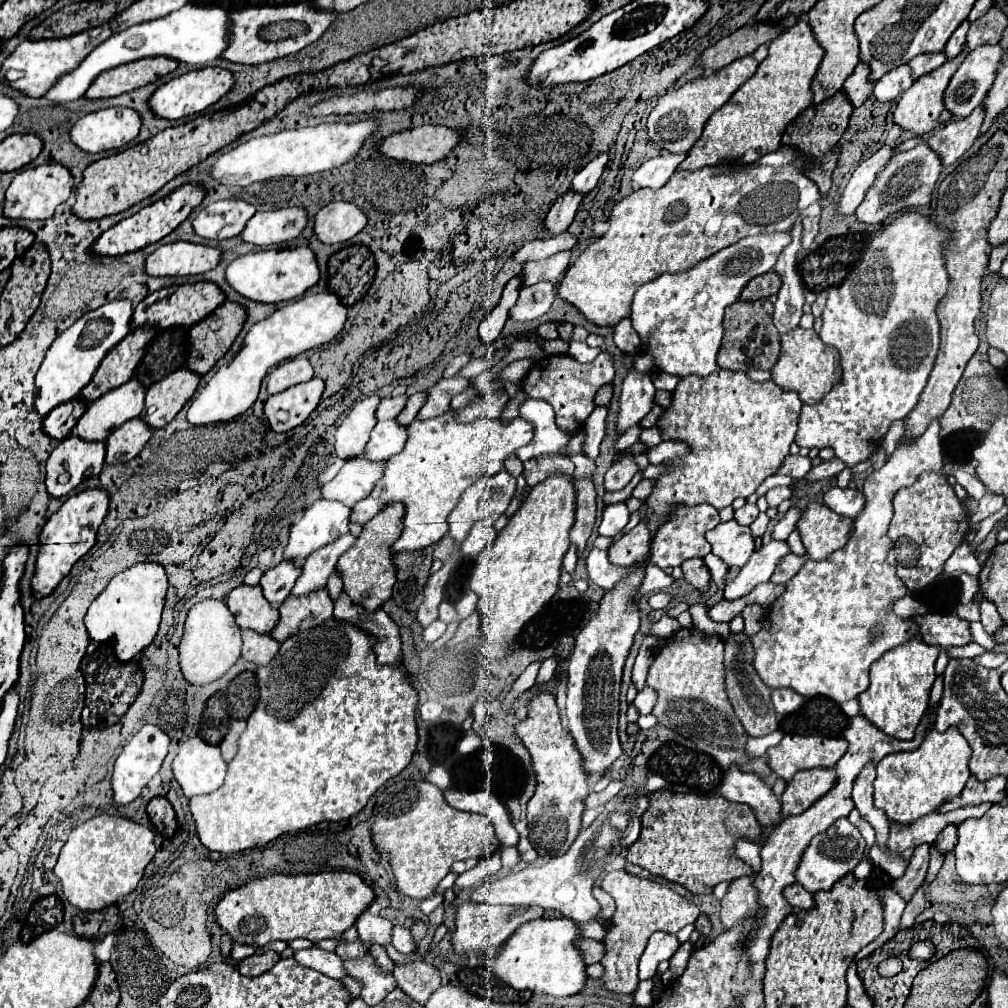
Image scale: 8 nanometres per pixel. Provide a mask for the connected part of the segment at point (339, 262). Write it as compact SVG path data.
M350 245L334 253L328 261L328 289L340 297L344 305L364 299L374 283L376 259L366 245Z

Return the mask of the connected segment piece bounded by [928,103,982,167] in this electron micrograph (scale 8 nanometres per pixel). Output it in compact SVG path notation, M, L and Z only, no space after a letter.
M982 103L976 107L974 113L970 113L970 117L946 123L940 131L936 131L928 139L928 145L942 157L944 167L952 165L976 141L976 137L980 135L980 127L982 127Z

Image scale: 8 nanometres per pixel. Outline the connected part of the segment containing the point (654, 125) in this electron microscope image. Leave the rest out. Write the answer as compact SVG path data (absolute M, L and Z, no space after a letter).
M746 55L712 75L698 77L698 79L682 85L676 91L668 91L666 95L660 97L658 105L648 115L648 137L658 147L662 147L670 153L688 153L694 147L694 143L700 139L702 129L704 129L706 121L710 119L710 115L714 111L718 111L724 103L728 103L730 97L736 93L736 89L740 85L744 85L756 73L756 69L758 69L758 61L750 55Z

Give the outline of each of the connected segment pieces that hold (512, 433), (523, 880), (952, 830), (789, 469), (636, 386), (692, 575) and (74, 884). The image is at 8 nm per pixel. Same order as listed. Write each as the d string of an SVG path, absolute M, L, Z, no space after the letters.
M450 409L434 419L410 423L408 441L402 453L394 455L386 463L382 479L372 493L352 507L350 521L366 523L384 505L402 501L406 505L404 531L394 543L394 551L416 551L440 541L448 533L448 515L458 505L462 491L482 479L482 475L496 475L504 469L504 461L522 445L530 443L534 427L526 419L516 417L512 421L476 419L472 423L460 423L456 411Z
M626 787L616 797L606 803L604 813L584 831L578 833L576 841L564 855L552 857L546 865L538 869L522 869L518 873L510 873L498 881L482 883L474 893L472 901L490 903L490 905L538 905L542 909L556 909L564 917L574 921L592 923L598 919L600 903L592 895L592 887L596 879L606 869L606 863L612 855L620 855L628 849L640 835L640 817L648 809L644 787Z
M946 825L946 827L940 831L940 835L938 835L938 839L936 839L934 847L936 847L942 855L944 855L944 853L948 853L948 851L952 851L952 849L954 849L954 845L956 845L956 835L957 826Z
M788 455L782 463L782 467L778 469L780 475L790 475L794 479L802 479L812 467L812 459L810 457L802 457L802 455Z
M630 372L624 379L620 395L620 415L618 431L624 433L628 427L636 425L652 407L656 387L648 374Z
M696 557L696 559L688 559L682 563L682 571L684 571L684 579L698 589L700 593L706 593L710 589L710 569L704 565L704 559Z
M104 813L72 829L66 845L60 851L54 873L62 881L66 899L74 907L82 909L74 917L76 935L86 939L104 939L104 935L120 927L118 905L114 903L122 901L136 889L146 865L154 859L154 855L154 833L126 817Z

